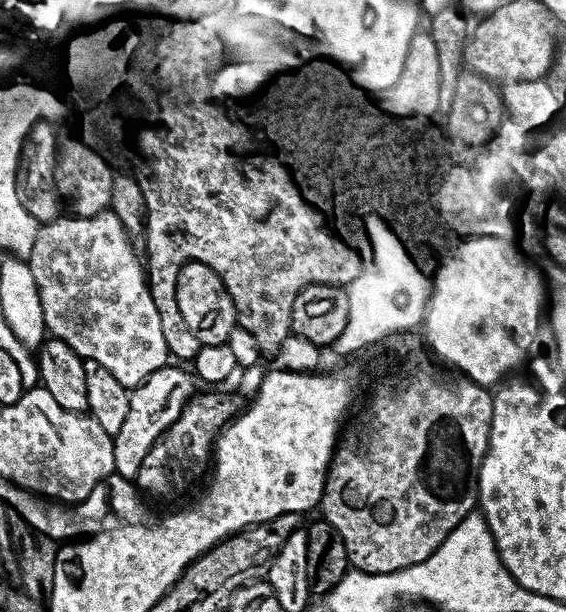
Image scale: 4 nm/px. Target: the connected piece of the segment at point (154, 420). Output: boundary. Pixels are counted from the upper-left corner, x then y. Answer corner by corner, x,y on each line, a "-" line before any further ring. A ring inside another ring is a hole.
181,366
160,367
146,381
129,392
128,413
126,413
121,430
113,440
117,472
125,478
135,478
140,465
141,451
150,447
157,437
173,425
182,414
189,399
195,394
196,381
193,374
191,372
188,374
178,367

